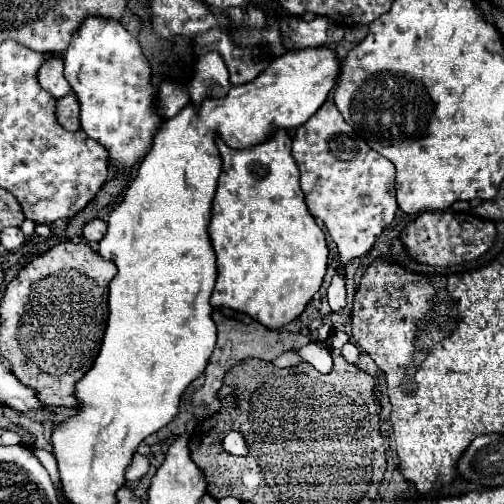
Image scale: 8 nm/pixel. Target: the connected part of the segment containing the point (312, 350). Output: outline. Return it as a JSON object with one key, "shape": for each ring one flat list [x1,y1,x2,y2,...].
{"shape":[[308,343,306,347,302,347,298,351,304,361,308,361,316,371,320,373,330,373,332,369,332,357,330,357,330,349,326,345,320,345,320,343]]}

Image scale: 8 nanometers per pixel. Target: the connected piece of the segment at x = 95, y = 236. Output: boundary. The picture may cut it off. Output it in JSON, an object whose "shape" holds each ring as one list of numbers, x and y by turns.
{"shape":[[94,219,94,221,90,221,90,223,84,227,84,237,86,237,88,241,98,243,104,235,106,235,106,223,104,223,102,219]]}

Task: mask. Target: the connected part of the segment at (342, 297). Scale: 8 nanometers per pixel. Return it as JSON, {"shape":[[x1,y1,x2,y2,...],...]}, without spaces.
{"shape":[[336,273,330,287,328,287,328,305,332,313,338,313,346,305,346,289,344,289,344,275]]}

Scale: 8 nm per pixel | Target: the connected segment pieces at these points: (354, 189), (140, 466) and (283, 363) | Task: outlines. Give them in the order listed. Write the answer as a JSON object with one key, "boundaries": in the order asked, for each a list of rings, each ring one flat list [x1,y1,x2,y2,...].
{"boundaries":[[[326,101,292,139,292,157,302,173,300,185,310,213,324,221,344,261,366,255,380,233,392,223,396,205,394,165,370,149,342,119,332,101]],[[136,453,134,455,134,461,130,465,130,469,126,469,126,479,132,483,132,481,140,481,150,469,150,459,146,459,144,455]],[[288,351,280,359,274,359,274,365,278,365,278,367,296,367,300,363,302,363,302,357,298,357,296,351]]]}

